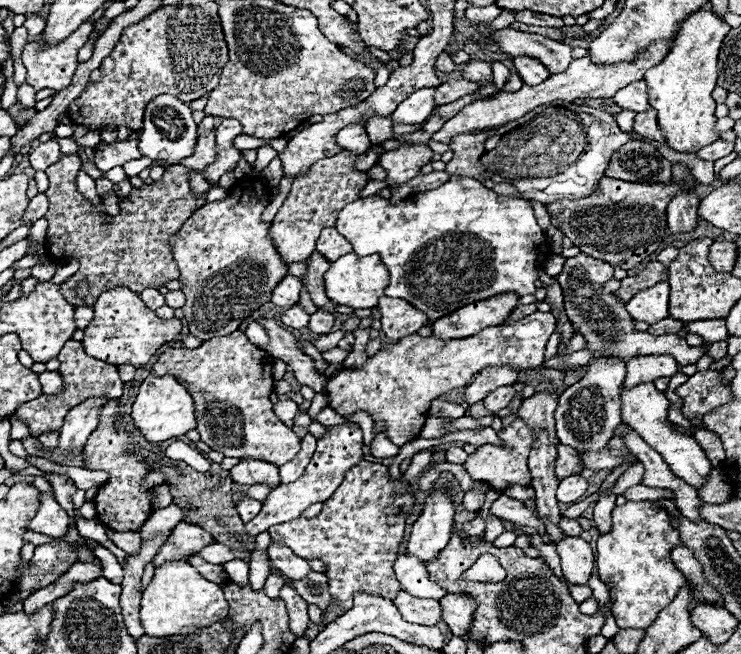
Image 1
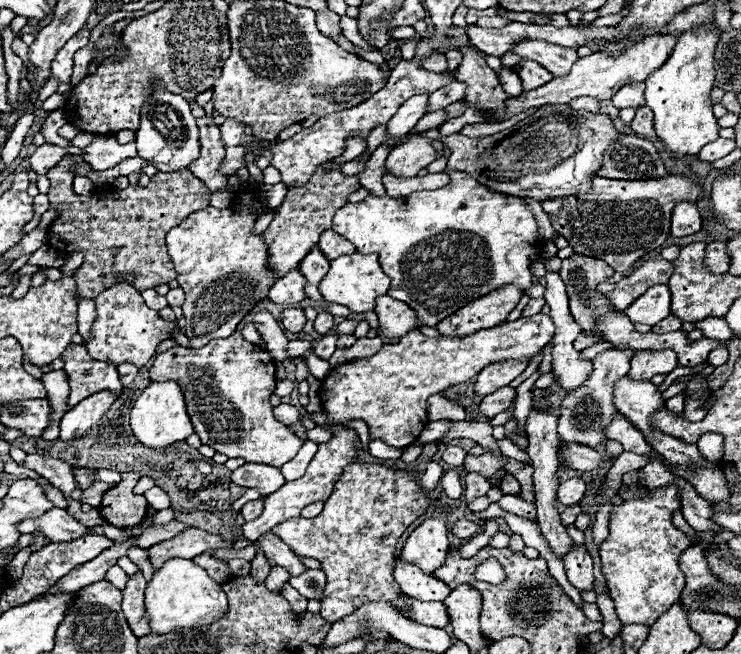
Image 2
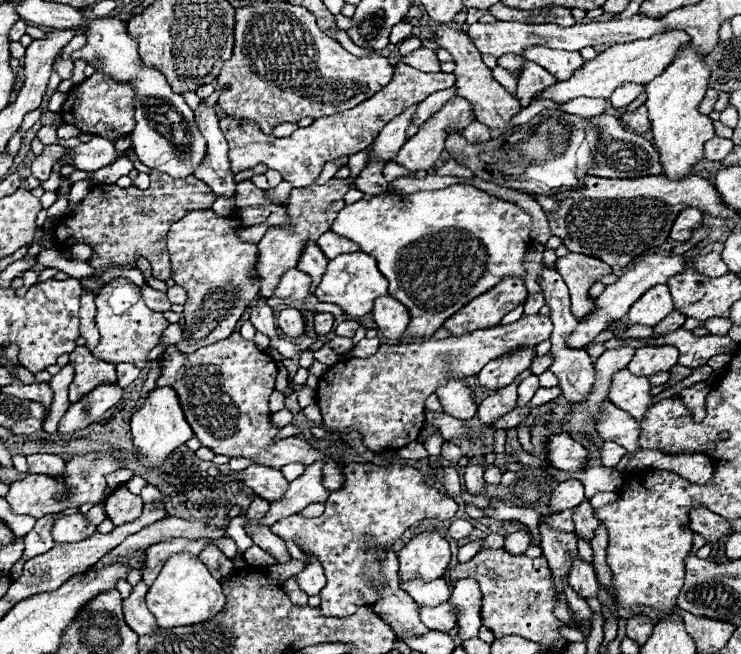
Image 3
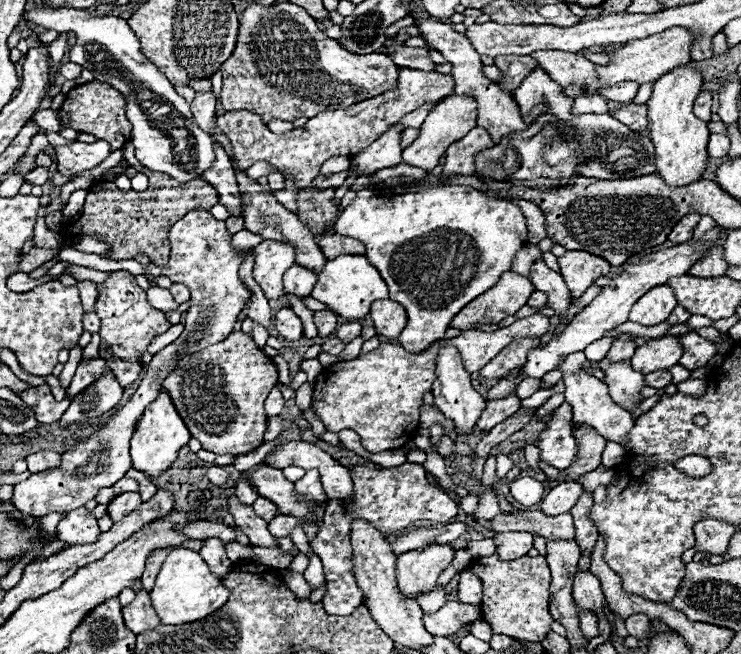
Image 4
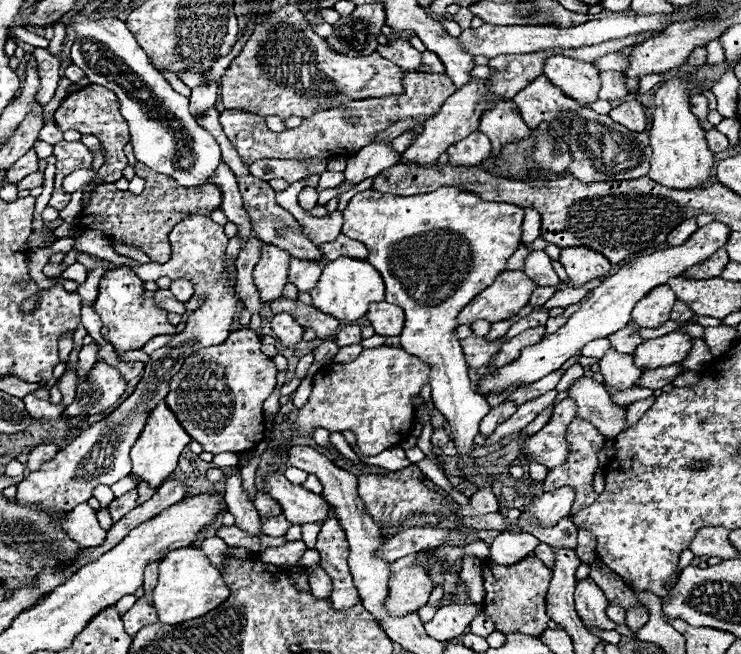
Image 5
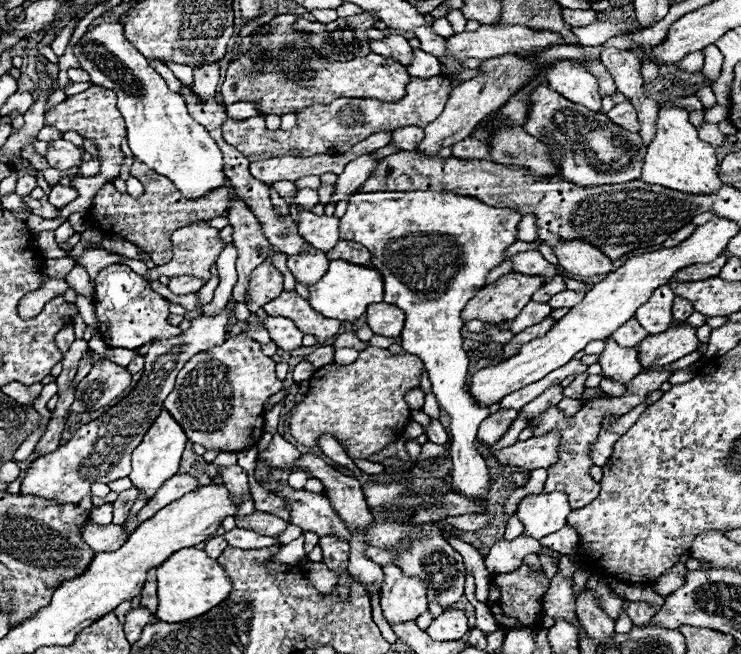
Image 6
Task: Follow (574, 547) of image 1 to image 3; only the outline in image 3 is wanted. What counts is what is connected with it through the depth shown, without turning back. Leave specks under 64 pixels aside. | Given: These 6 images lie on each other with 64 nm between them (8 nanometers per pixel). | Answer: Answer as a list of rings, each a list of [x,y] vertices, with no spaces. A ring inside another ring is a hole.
[[[576,560],[570,568],[570,578],[568,578],[568,584],[574,588],[574,592],[588,600],[588,598],[596,598],[598,596],[598,580],[596,580],[596,574],[592,570],[590,564],[582,562],[582,560]]]

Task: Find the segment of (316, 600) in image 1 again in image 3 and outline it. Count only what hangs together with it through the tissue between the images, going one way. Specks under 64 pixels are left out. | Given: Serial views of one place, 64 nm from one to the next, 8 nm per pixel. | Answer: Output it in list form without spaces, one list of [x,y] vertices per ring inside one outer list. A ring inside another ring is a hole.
[[[304,550],[304,554],[310,558],[310,562],[312,562],[314,566],[306,566],[306,570],[302,570],[302,572],[296,576],[296,580],[298,580],[300,588],[302,588],[308,596],[312,596],[312,594],[320,594],[322,586],[326,584],[324,570],[322,570],[322,566],[318,564],[318,560],[316,560],[308,550]]]

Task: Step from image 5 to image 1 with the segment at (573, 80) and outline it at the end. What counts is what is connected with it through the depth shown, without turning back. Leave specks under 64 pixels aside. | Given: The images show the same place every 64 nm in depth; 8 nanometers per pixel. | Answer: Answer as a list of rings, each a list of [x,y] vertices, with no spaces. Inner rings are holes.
[[[494,30],[490,32],[494,42],[510,56],[530,56],[540,60],[550,74],[560,74],[568,68],[572,58],[572,46],[562,42],[552,42],[550,38],[538,34],[526,34],[516,30]]]

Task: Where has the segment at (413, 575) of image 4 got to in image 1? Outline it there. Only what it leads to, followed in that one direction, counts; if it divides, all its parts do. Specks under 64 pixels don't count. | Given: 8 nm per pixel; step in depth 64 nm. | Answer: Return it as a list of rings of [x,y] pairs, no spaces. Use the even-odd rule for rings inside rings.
[[[446,488],[432,492],[426,502],[420,518],[414,522],[406,556],[416,556],[424,566],[436,560],[438,554],[450,540],[450,532],[454,526],[454,506],[452,496]]]

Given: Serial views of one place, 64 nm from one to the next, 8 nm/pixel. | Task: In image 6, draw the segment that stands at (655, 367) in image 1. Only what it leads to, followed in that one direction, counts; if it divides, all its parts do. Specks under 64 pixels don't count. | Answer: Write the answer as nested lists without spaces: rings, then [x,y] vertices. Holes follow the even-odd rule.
[[[678,324],[662,334],[646,336],[638,346],[638,358],[642,366],[666,366],[682,356],[692,354],[700,340],[696,328],[688,324]]]

